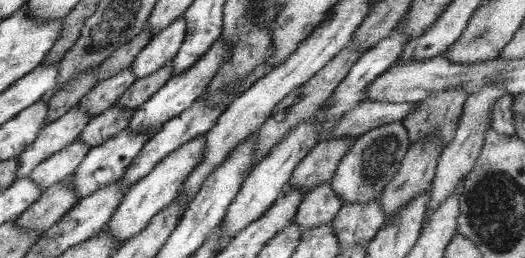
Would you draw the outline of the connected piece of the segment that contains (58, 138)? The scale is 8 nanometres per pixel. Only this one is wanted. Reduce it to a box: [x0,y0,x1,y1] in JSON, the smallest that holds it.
[17,104,91,179]

